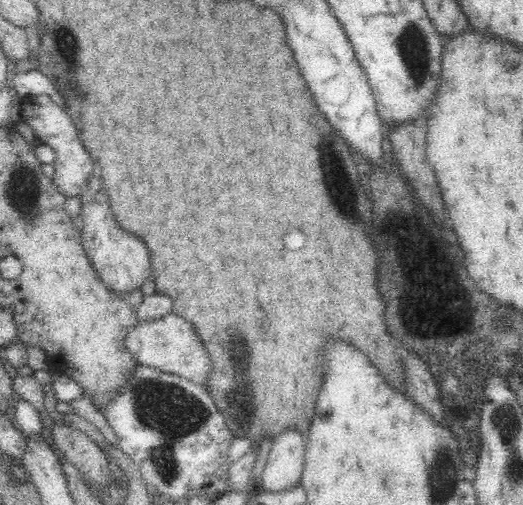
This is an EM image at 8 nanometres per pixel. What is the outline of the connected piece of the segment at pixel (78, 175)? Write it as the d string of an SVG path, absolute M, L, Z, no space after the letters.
M48 94L36 95L23 98L23 118L35 132L35 136L41 139L45 145L49 145L55 152L55 159L51 162L54 172L51 177L57 189L67 198L76 197L82 199L84 187L88 184L89 178L97 174L99 169L85 150L81 140L77 137L77 128L73 125L67 113L55 106Z

